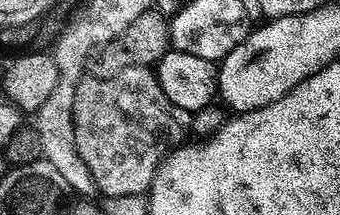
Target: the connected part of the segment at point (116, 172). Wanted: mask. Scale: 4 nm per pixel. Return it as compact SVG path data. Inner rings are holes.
M153 67L125 68L122 72L116 74L115 77L104 77L102 79L86 78L78 85L78 98L74 108L74 126L76 149L78 149L80 158L84 158L84 166L88 166L88 170L94 179L94 188L101 191L101 195L140 195L149 193L150 183L154 180L154 175L158 173L158 166L162 163L164 157L171 150L179 147L187 139L188 133L191 131L192 113L183 108L177 108L168 98L168 94L164 94L164 90L158 81L158 73Z

